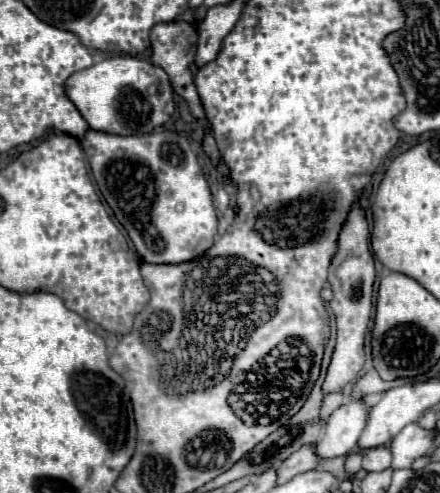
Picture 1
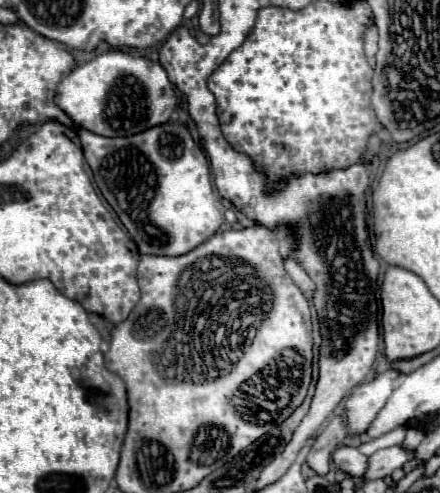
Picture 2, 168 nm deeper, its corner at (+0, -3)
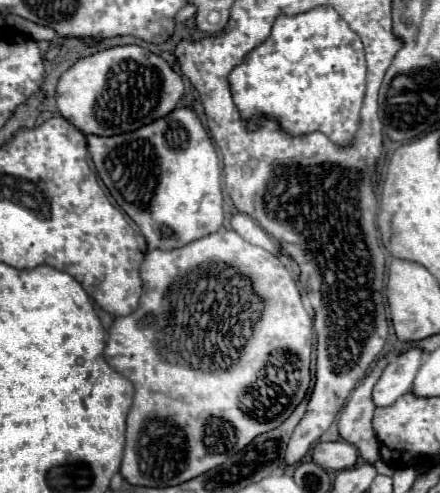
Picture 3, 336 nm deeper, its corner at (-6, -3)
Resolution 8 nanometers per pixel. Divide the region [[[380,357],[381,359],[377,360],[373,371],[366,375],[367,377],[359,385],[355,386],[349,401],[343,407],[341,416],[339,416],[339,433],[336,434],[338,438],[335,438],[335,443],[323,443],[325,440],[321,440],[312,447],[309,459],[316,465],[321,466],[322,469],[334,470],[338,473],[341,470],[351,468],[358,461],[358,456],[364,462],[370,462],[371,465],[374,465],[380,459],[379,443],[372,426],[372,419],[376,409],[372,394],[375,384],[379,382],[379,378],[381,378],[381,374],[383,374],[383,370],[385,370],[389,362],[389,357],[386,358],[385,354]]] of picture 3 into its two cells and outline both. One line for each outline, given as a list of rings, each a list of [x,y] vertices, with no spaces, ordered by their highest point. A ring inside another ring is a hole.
[[[385,354],[380,357],[373,371],[353,389],[339,416],[339,433],[336,434],[340,440],[354,445],[358,450],[358,456],[371,465],[380,459],[379,443],[372,426],[376,409],[372,398],[373,388],[389,362],[389,357],[386,358]]]
[[[335,438],[335,443],[316,442],[312,447],[309,459],[325,470],[334,470],[336,473],[351,468],[358,461],[358,450],[345,440]]]

